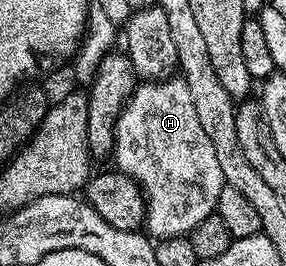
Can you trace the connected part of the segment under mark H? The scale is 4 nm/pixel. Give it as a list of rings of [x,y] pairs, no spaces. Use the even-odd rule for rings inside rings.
[[[172,75],[161,81],[148,81],[140,84],[138,88],[136,88],[135,93],[129,99],[129,103],[121,111],[121,115],[117,119],[115,147],[113,150],[113,158],[114,157],[114,168],[127,177],[135,178],[136,183],[138,183],[140,189],[143,191],[145,198],[145,229],[152,238],[162,239],[165,237],[188,236],[195,230],[197,223],[201,223],[201,219],[210,217],[215,213],[217,199],[221,195],[225,182],[221,175],[221,167],[217,164],[217,151],[213,151],[213,139],[209,139],[205,127],[201,127],[201,119],[197,119],[197,107],[193,107],[193,95],[189,95],[189,87],[186,82],[183,81],[182,76]]]

